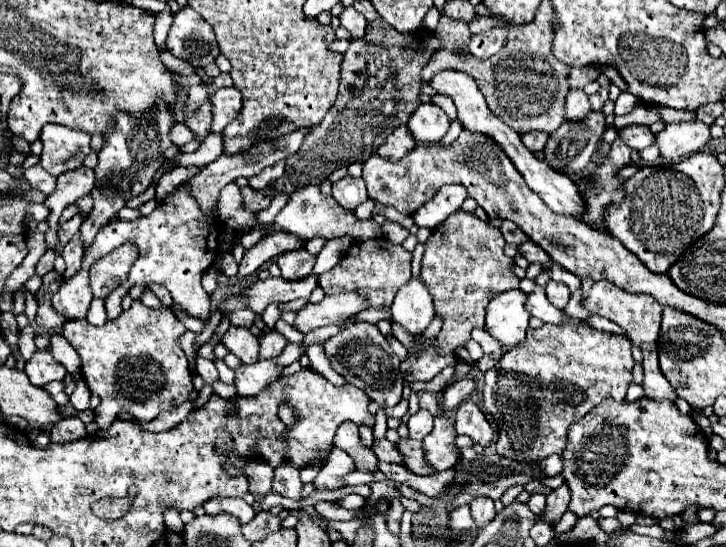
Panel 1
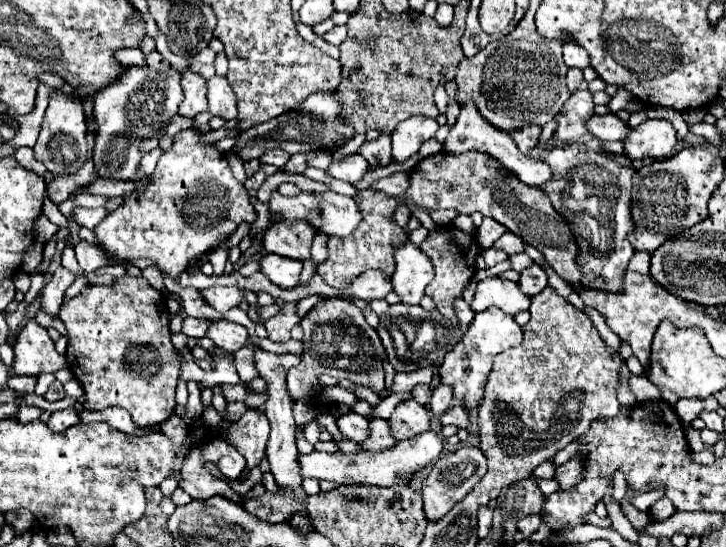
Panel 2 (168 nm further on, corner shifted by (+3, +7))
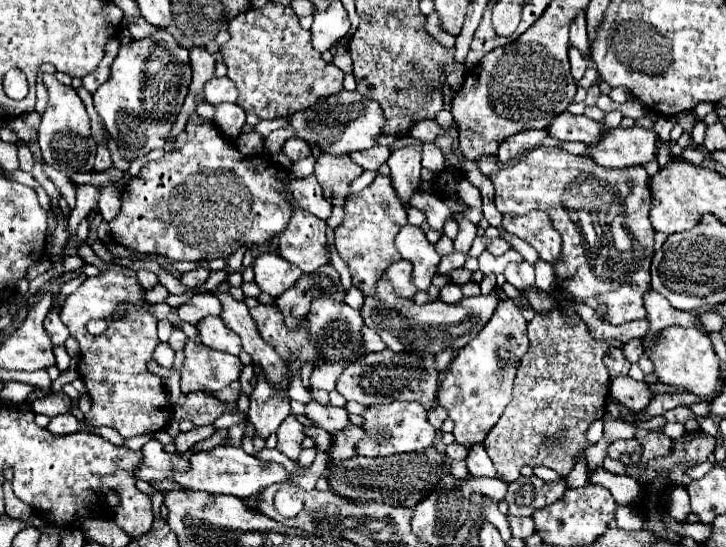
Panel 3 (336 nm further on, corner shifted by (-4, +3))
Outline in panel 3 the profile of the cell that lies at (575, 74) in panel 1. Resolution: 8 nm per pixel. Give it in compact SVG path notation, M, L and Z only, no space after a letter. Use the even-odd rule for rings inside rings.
M579 13L579 17L575 17L575 21L571 23L571 31L569 31L569 43L579 49L579 53L587 59L587 47L589 47L589 39L587 39L587 25L585 25L585 13Z

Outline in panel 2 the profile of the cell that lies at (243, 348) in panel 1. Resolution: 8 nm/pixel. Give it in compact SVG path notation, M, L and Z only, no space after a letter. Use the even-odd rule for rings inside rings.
M216 319L212 321L212 325L206 331L206 337L212 339L218 347L222 347L228 353L236 353L244 341L248 339L248 331L232 321L224 321L224 319Z

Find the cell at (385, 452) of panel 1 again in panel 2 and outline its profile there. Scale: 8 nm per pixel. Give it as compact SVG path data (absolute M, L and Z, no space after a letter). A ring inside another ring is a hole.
M348 411L348 413L340 415L336 419L336 425L338 425L338 431L344 437L348 437L348 439L352 439L356 443L364 441L368 437L368 419L358 415L358 413L354 413L354 411Z

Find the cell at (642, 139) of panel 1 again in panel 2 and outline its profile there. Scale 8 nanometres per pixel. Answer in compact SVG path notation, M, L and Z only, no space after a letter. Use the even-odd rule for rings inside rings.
M594 115L588 119L588 131L600 141L622 141L628 135L628 125L622 123L616 115Z

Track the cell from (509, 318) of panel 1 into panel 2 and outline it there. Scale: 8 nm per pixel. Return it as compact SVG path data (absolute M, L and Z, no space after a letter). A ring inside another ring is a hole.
M490 307L482 313L476 313L464 339L452 351L446 353L446 357L440 365L440 371L438 371L440 383L450 385L454 391L454 399L460 401L466 409L478 407L484 397L484 385L488 383L494 357L510 347L520 345L520 341L522 341L522 329L514 321L512 315L508 315L496 307Z

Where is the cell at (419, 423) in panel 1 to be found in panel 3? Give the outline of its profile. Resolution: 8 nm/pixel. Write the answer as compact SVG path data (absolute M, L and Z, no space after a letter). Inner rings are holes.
M391 401L387 405L373 405L363 413L363 429L367 429L367 437L359 441L357 449L363 457L385 457L397 453L423 451L433 445L435 429L427 421L427 411L417 401Z

